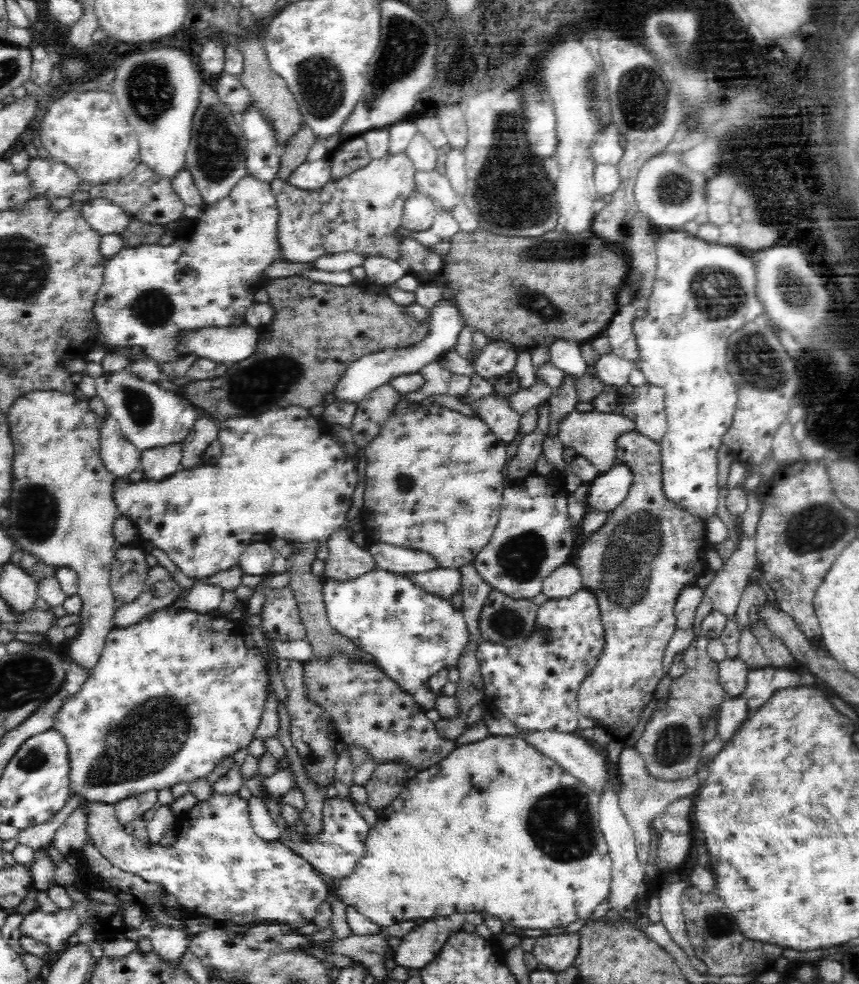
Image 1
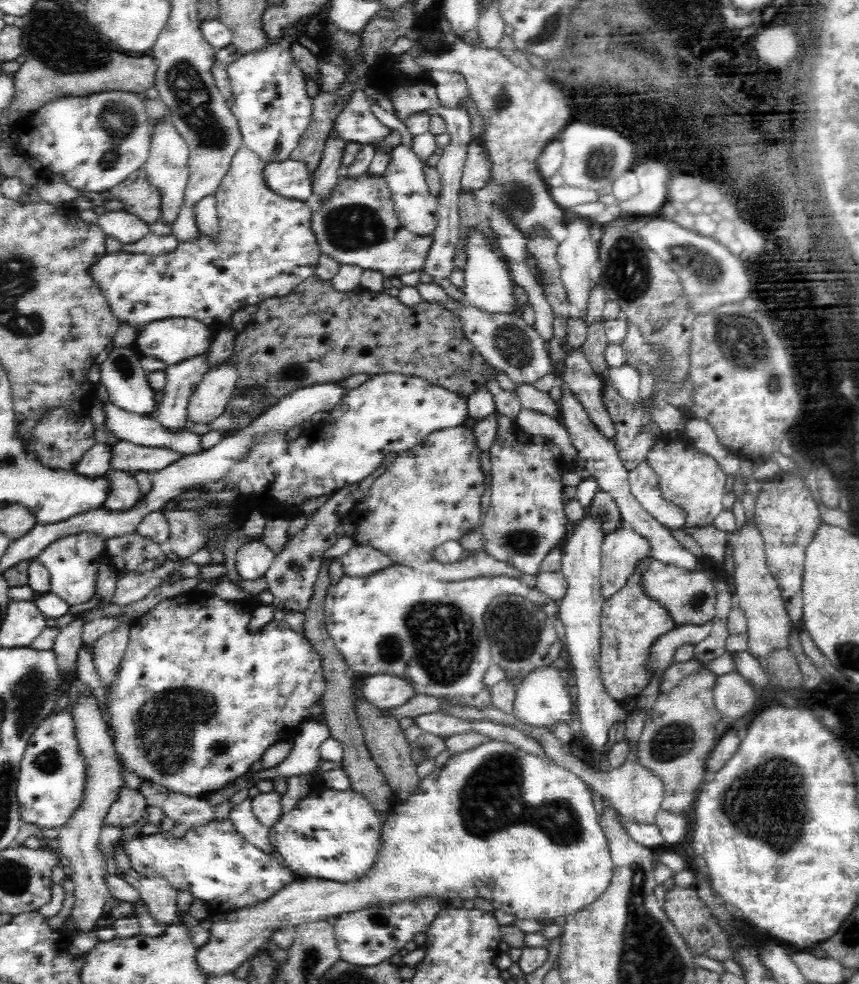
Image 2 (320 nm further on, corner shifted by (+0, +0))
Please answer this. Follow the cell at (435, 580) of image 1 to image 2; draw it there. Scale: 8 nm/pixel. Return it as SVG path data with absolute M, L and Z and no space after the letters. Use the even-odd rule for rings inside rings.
M354 545L348 552L337 557L344 575L366 577L376 570L393 564L392 559L371 546Z

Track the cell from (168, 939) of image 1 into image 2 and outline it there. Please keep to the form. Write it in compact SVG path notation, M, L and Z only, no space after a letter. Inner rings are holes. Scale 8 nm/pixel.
M160 876L140 878L136 883L136 889L152 918L166 926L177 919L177 890L165 878Z

